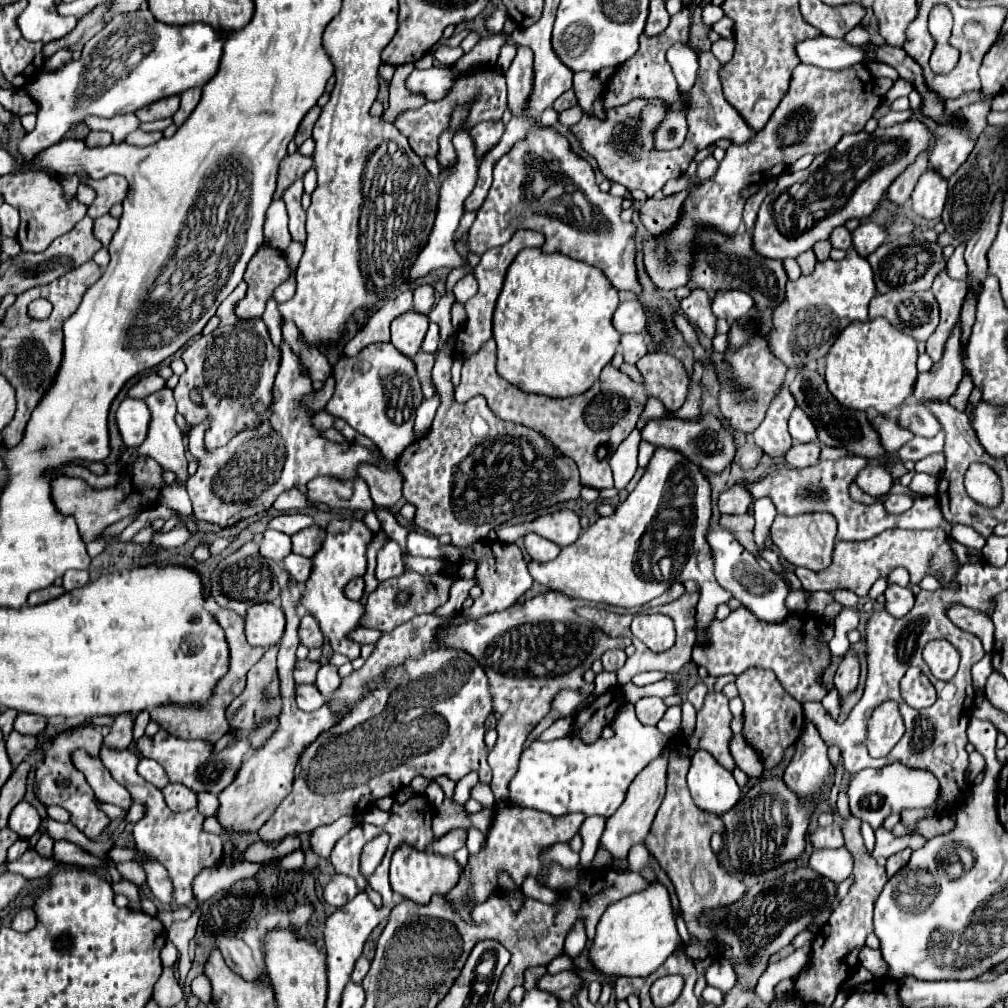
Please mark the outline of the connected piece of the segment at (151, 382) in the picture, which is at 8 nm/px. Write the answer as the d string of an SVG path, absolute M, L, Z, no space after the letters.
M148 374L148 376L142 376L138 380L138 384L134 384L130 390L128 390L128 396L130 398L138 398L138 400L144 400L146 396L158 392L160 388L164 388L166 380L160 378L158 374Z

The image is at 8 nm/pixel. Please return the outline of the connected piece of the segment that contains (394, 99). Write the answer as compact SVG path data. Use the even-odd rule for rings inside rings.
M404 64L404 66L396 68L392 82L390 82L390 106L388 106L388 110L384 110L384 120L392 122L392 120L396 120L398 112L402 112L406 108L418 108L426 102L422 96L414 96L404 86L404 80L410 76L412 70L414 70L414 64Z

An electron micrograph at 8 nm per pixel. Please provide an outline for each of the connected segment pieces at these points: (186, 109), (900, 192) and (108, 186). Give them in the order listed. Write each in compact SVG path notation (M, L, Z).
M190 88L190 90L182 92L182 96L180 96L180 98L182 98L180 108L178 108L178 112L172 116L176 126L180 126L180 124L192 114L192 110L196 108L196 104L200 102L200 96L202 96L202 88Z
M928 150L922 152L922 154L918 154L918 158L916 158L904 172L900 172L900 174L896 176L896 180L890 184L890 188L888 188L888 198L890 198L896 206L904 206L906 200L910 198L910 194L912 194L912 190L914 190L914 184L918 182L920 174L926 172L926 168L928 168L928 156L930 156Z
M110 174L102 180L92 180L90 176L82 176L80 178L86 186L94 188L96 192L96 200L88 206L88 216L90 218L98 218L98 216L104 216L110 212L110 208L114 204L120 204L124 198L126 198L126 192L128 192L128 184L122 176L118 174Z

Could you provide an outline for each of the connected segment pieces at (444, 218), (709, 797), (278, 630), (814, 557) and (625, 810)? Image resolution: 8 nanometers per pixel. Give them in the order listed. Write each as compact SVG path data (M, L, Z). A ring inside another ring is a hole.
M462 128L462 130L458 130L454 134L454 148L456 148L456 154L458 154L458 162L452 168L452 174L440 186L440 200L438 200L438 210L436 210L436 220L434 220L432 232L428 236L426 246L418 254L414 266L410 268L410 274L404 280L406 284L414 282L416 278L422 278L422 276L430 274L432 270L438 270L438 268L460 268L464 264L464 258L458 256L456 250L454 250L454 230L458 228L458 222L460 222L460 218L464 214L464 200L474 190L474 184L476 184L476 178L478 178L476 146L474 146L474 140L472 140L472 136L470 136L470 132L466 128Z
M698 750L692 758L688 788L696 806L714 816L730 812L742 798L734 776L704 750Z
M260 602L248 608L244 622L244 634L248 644L270 648L280 642L286 620L282 608L272 602Z
M804 512L798 516L778 514L770 528L770 536L790 564L822 572L832 562L832 552L836 546L836 520L828 512Z
M662 750L660 758L658 760L652 760L636 778L634 782L630 784L628 788L628 794L626 794L626 800L622 802L622 806L618 808L618 812L614 812L614 816L608 818L606 822L606 830L600 838L600 846L604 850L608 850L612 854L612 858L626 858L628 850L634 846L634 844L644 844L648 832L650 832L650 826L652 826L652 820L664 800L664 792L666 792L666 750Z

